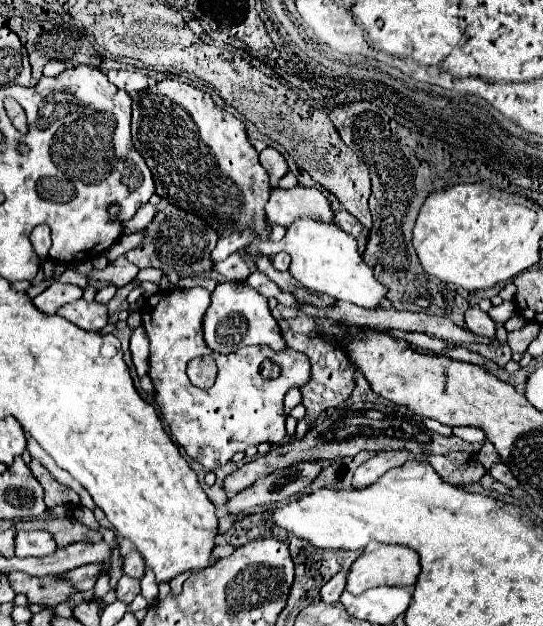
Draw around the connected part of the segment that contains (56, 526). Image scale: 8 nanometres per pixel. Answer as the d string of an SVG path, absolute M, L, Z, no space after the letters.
M52 518L52 520L20 520L16 522L18 530L46 530L52 534L58 546L68 546L80 540L102 540L102 532L92 530L78 522L76 518Z

